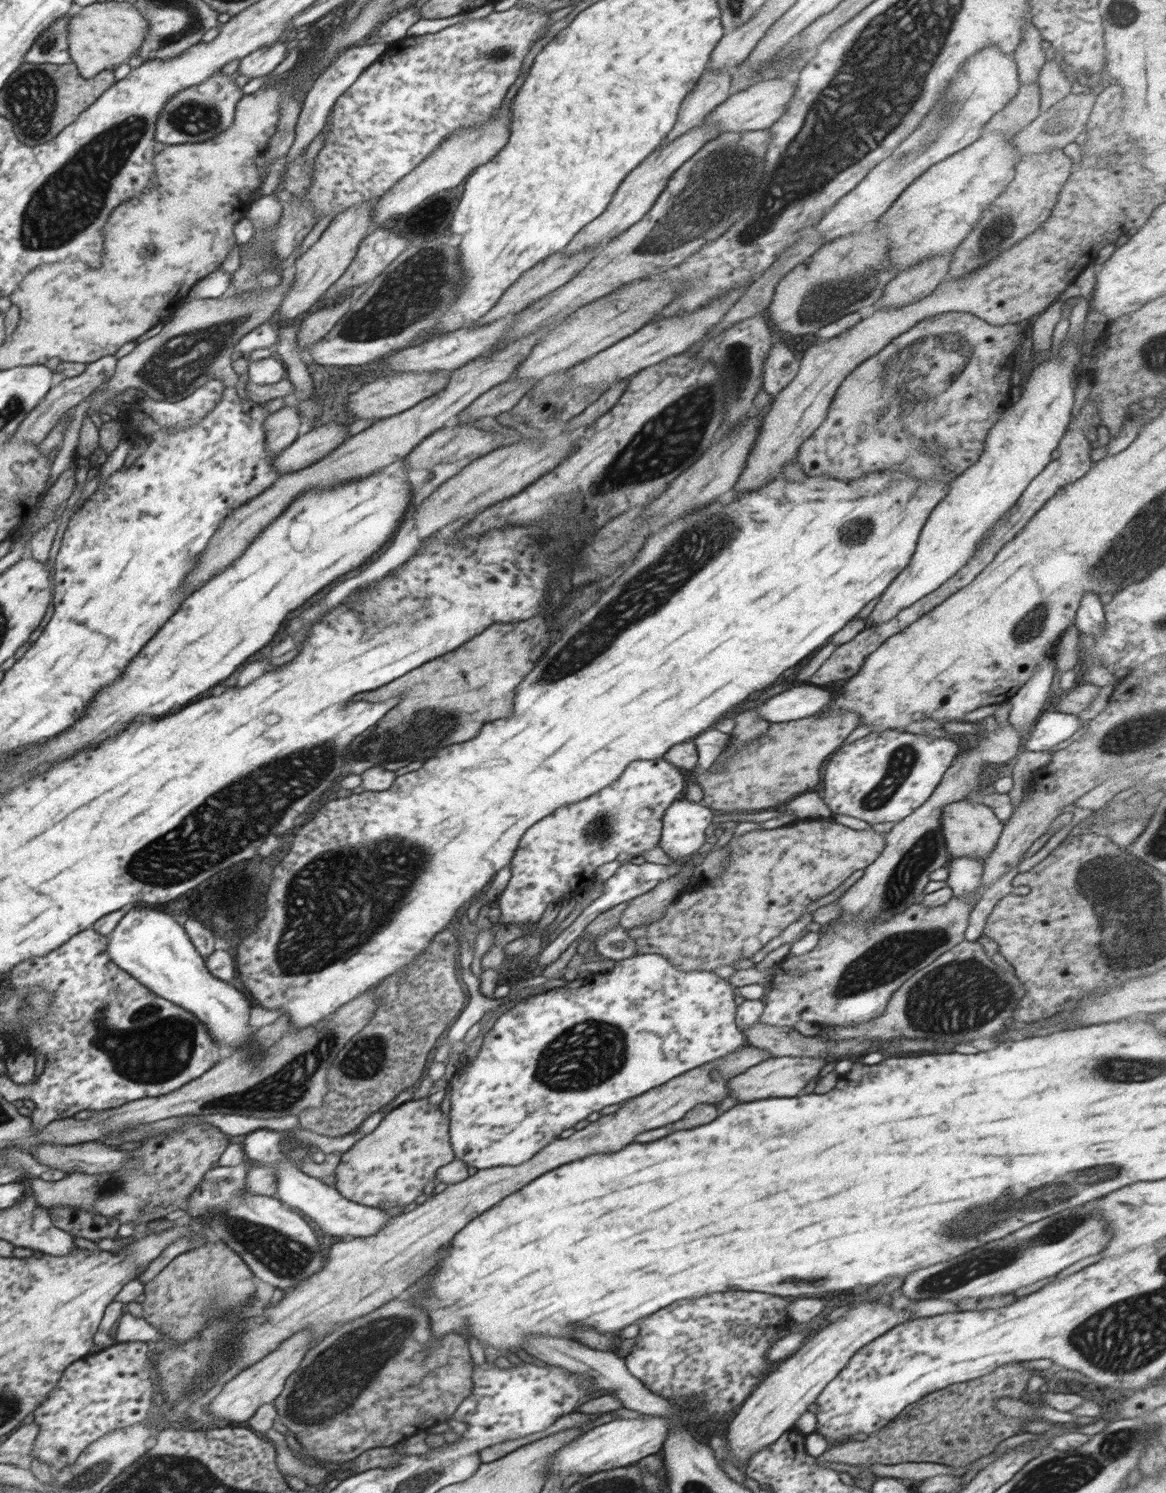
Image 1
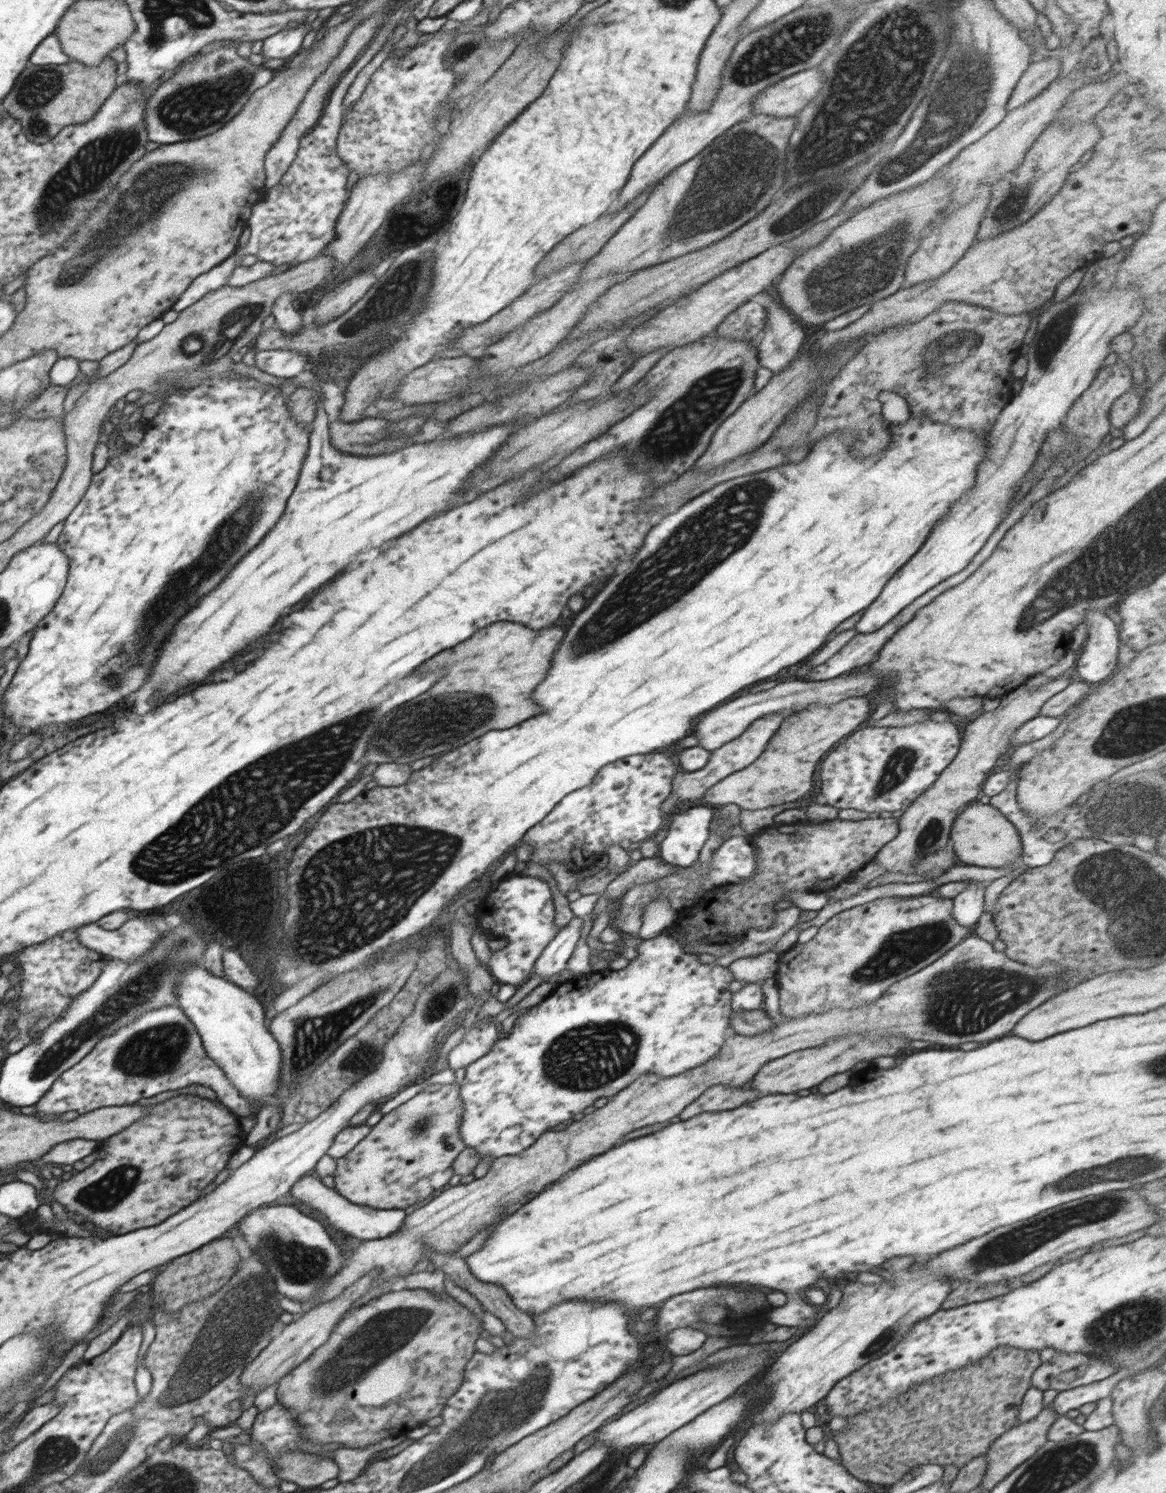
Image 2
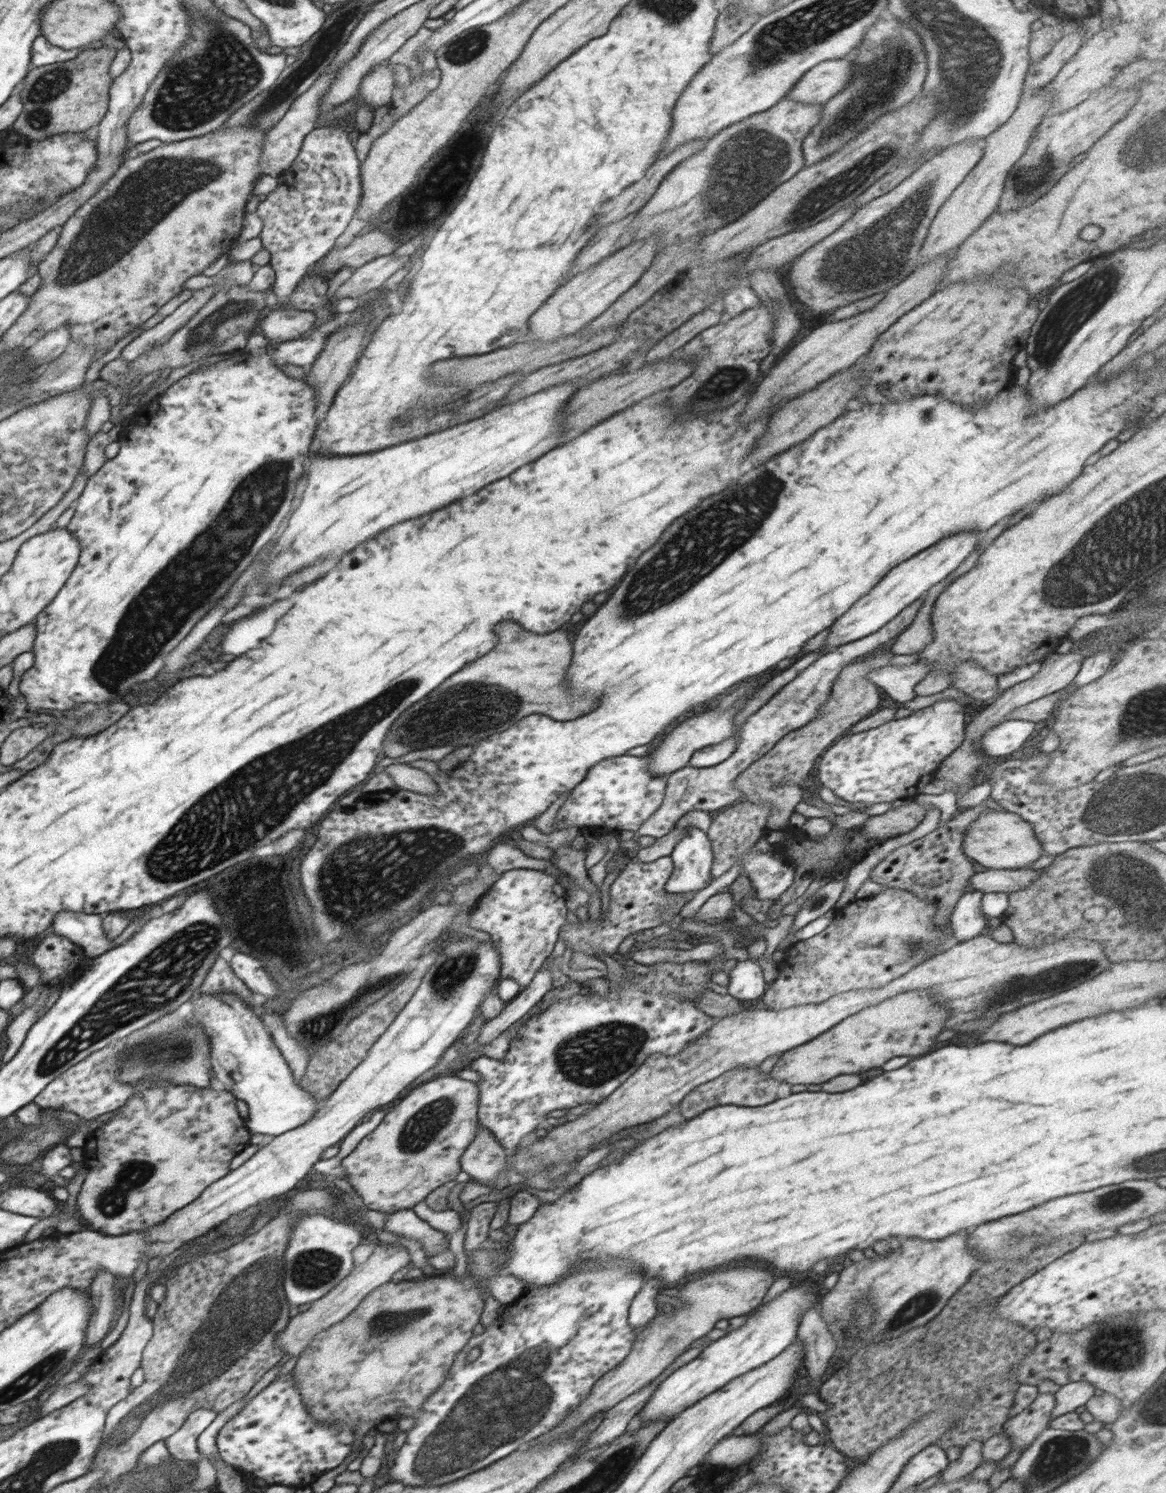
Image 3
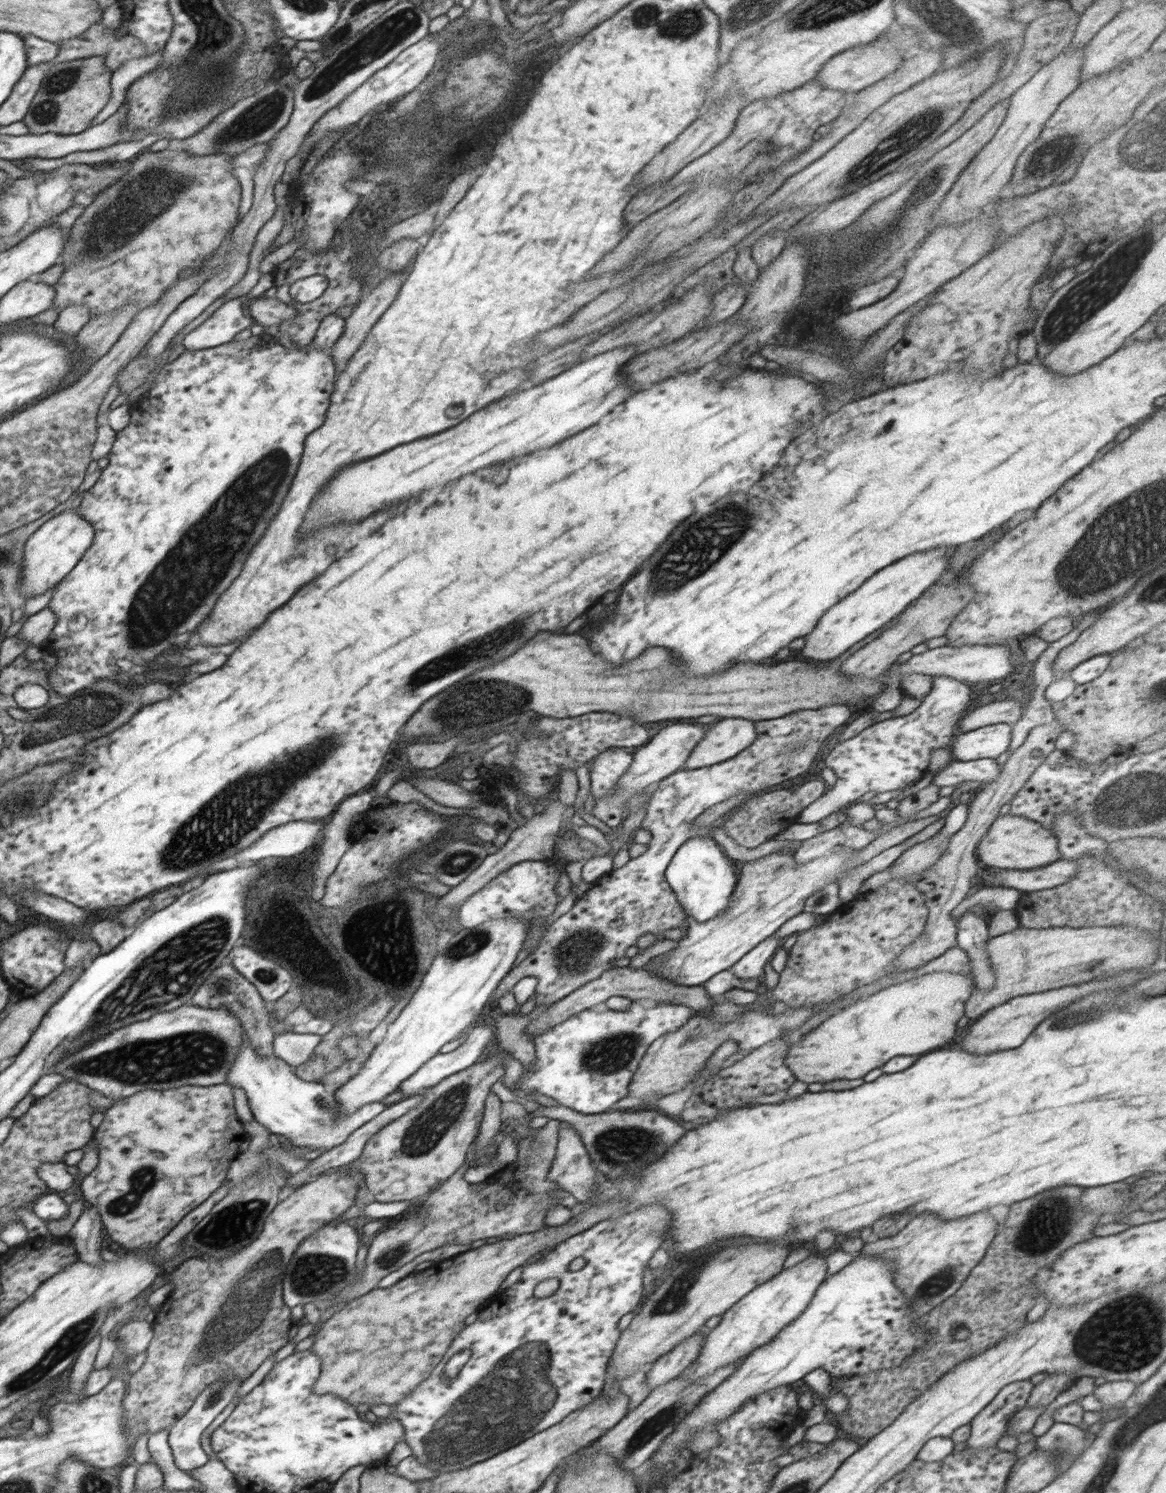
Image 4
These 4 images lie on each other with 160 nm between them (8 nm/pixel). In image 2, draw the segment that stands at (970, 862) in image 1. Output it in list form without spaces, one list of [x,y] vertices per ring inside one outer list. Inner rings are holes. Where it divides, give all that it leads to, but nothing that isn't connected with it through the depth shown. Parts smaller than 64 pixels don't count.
[[[970,881],[969,885],[952,899],[952,916],[963,927],[974,929],[984,911],[985,883]]]

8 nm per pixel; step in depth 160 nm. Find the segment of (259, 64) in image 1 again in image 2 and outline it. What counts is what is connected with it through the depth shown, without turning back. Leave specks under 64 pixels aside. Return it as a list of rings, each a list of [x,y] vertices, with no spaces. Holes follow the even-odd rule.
[[[306,21],[296,25],[294,28],[284,28],[284,31],[268,37],[262,46],[261,55],[268,60],[274,58],[288,58],[292,54],[302,51],[304,37],[312,30],[311,25],[306,26]]]

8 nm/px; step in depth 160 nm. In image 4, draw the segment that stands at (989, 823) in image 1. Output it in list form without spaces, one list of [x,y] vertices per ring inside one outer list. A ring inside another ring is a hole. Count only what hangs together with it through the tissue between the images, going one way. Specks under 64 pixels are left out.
[[[1007,814],[997,817],[989,826],[988,832],[977,844],[976,855],[988,866],[1004,870],[1030,870],[1057,861],[1060,858],[1059,841],[1052,831],[1039,822]]]

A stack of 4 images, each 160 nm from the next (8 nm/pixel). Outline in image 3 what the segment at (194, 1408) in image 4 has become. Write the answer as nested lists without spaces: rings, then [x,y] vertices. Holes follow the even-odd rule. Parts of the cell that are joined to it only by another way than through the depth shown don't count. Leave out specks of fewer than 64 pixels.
[[[196,1409],[188,1415],[178,1432],[164,1440],[173,1460],[196,1466],[200,1459],[198,1437],[212,1424],[217,1413],[215,1409]]]

